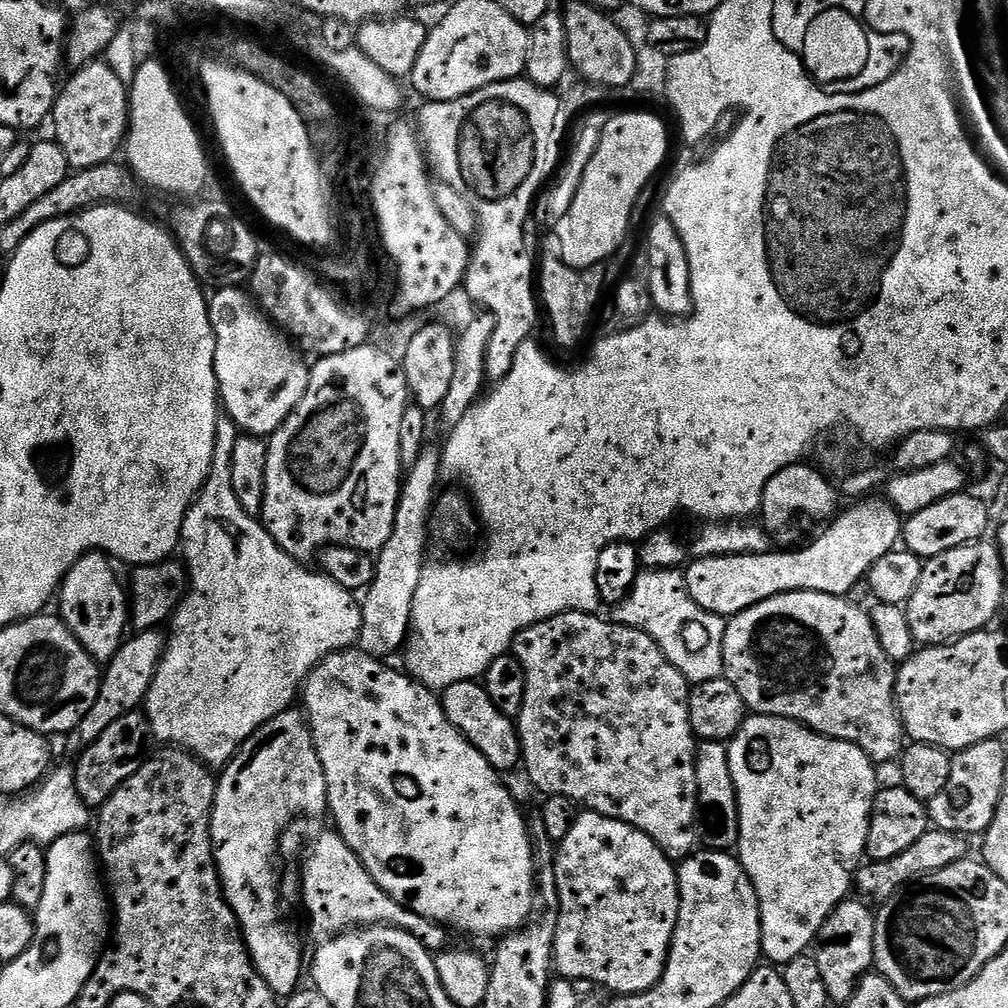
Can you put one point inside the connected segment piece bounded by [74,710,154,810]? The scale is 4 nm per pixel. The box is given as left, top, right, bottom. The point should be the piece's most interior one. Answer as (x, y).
(118, 753)

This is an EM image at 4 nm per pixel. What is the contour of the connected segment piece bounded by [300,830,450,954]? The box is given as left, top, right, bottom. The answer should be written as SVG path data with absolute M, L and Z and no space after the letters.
M324 832L308 848L304 856L304 873L300 876L300 888L304 891L304 908L308 911L308 928L316 942L323 942L341 932L361 926L389 924L391 928L401 928L418 938L435 954L449 947L449 929L435 920L414 914L404 905L394 902L374 882L374 878L362 866L362 862L346 846L339 832Z

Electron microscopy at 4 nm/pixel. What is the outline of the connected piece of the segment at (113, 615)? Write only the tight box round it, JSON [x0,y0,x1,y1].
[58,552,130,662]

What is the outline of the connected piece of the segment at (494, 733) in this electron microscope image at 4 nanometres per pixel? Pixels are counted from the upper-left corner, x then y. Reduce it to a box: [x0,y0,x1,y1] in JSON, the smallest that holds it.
[442,680,521,774]

